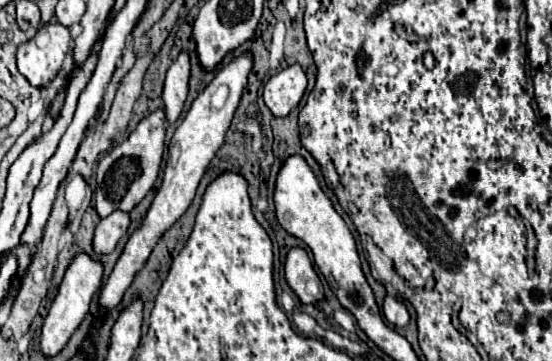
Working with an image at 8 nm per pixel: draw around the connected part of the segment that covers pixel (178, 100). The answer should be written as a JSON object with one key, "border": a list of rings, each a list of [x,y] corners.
{"border":[[[181,51],[179,57],[167,71],[165,89],[163,89],[163,105],[169,123],[175,123],[183,111],[187,93],[189,93],[189,77],[191,77],[191,61],[189,53]]]}

